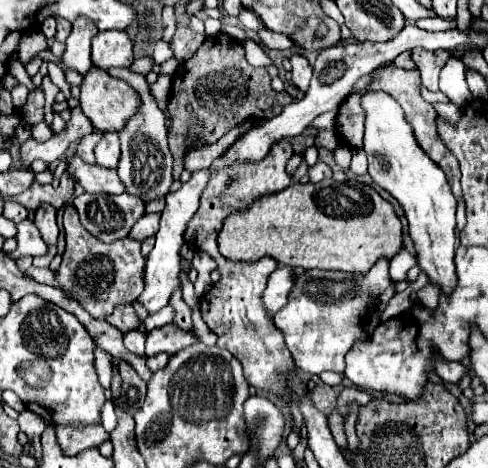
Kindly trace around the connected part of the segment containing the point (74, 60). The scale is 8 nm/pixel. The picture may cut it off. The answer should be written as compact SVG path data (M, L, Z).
M78 18L72 24L72 32L66 40L66 52L62 54L58 66L60 70L74 70L78 74L86 74L92 66L90 58L90 40L96 34L96 26L88 22L88 18Z

